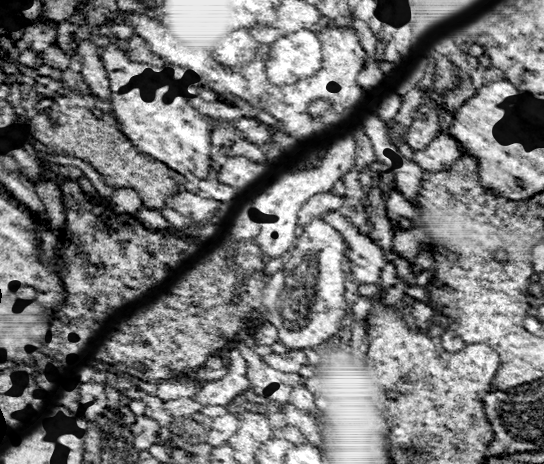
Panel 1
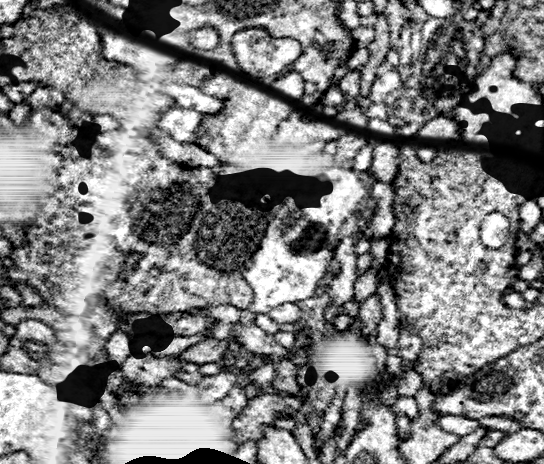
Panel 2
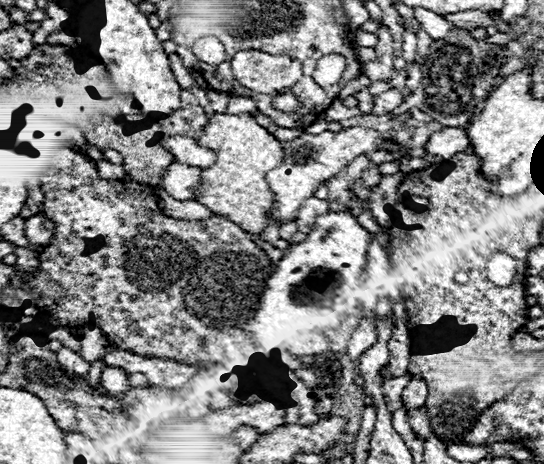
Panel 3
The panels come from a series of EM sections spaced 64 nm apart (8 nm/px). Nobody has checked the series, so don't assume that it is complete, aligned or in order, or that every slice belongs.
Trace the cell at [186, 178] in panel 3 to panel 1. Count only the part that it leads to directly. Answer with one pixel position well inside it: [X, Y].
[199, 210]

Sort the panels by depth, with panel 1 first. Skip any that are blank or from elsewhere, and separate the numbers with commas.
1, 2, 3

